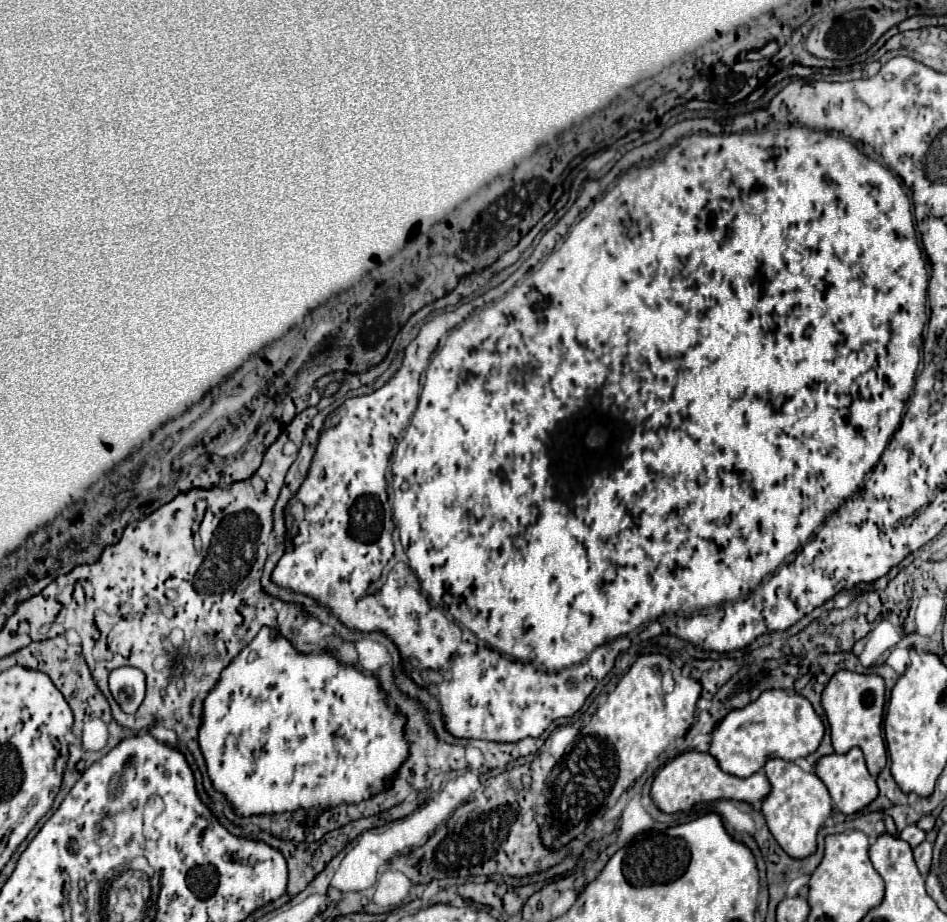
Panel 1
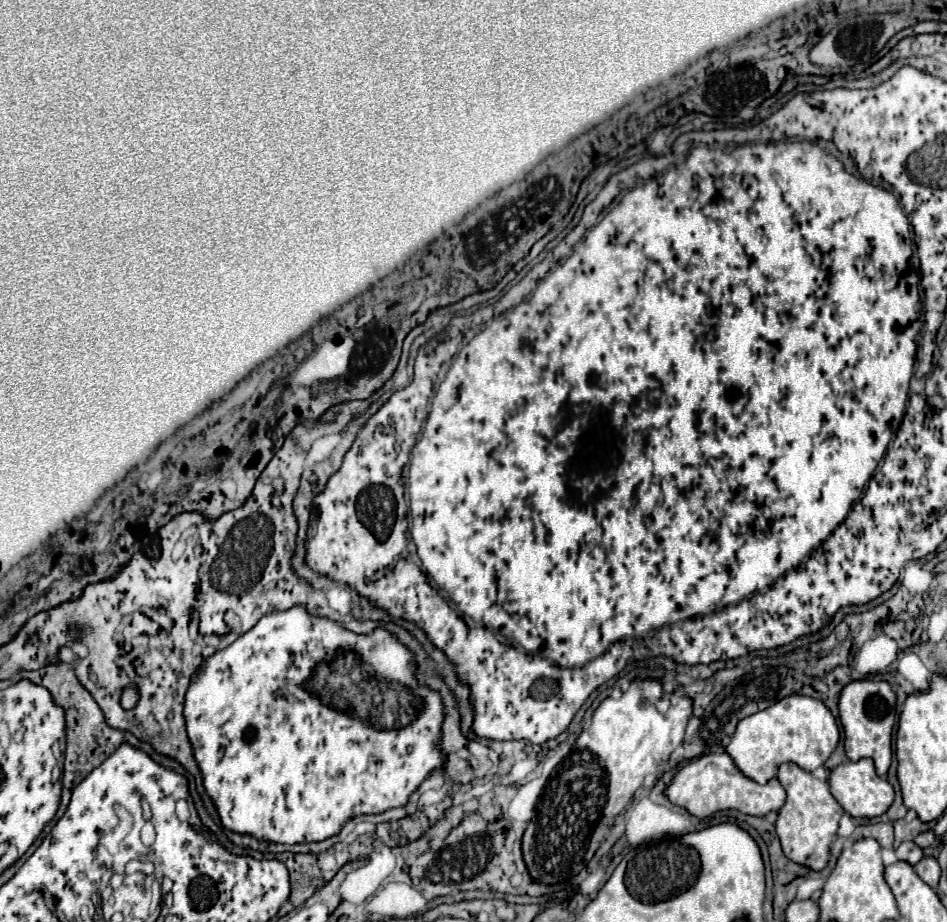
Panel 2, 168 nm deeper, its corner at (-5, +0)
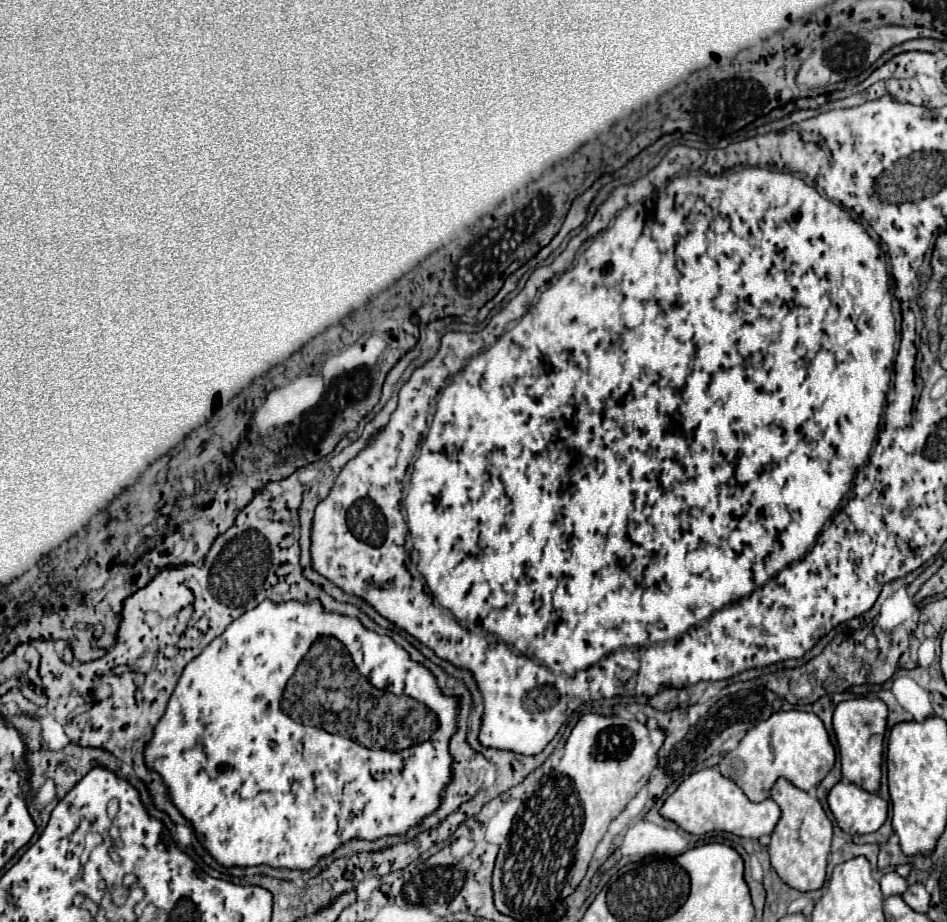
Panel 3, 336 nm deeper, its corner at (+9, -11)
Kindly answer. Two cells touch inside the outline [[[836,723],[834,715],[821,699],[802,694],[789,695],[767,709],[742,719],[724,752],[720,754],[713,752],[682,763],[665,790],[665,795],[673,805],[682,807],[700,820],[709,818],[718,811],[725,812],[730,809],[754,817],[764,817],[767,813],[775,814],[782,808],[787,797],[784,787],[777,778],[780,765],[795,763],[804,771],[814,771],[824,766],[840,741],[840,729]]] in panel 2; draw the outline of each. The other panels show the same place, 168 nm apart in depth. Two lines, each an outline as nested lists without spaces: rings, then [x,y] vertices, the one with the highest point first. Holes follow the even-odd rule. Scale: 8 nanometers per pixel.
[[[802,694],[789,695],[767,709],[742,719],[736,726],[736,732],[732,734],[731,741],[724,748],[724,752],[732,757],[738,769],[746,777],[753,779],[756,783],[764,784],[770,779],[777,778],[778,768],[783,763],[795,763],[804,771],[814,771],[824,766],[840,741],[840,729],[836,723],[834,715],[821,699]]]
[[[728,753],[702,755],[697,759],[682,763],[673,777],[665,795],[673,805],[682,807],[695,818],[703,820],[712,814],[727,810],[738,811],[754,817],[775,814],[786,802],[785,789],[778,778],[761,784],[746,777]]]

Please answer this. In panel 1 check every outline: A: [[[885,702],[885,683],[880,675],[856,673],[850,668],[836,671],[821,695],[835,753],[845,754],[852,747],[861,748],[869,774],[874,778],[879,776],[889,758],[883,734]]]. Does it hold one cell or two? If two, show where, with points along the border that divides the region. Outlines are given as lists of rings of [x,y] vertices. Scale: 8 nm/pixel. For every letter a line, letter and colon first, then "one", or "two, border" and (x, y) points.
A: one

